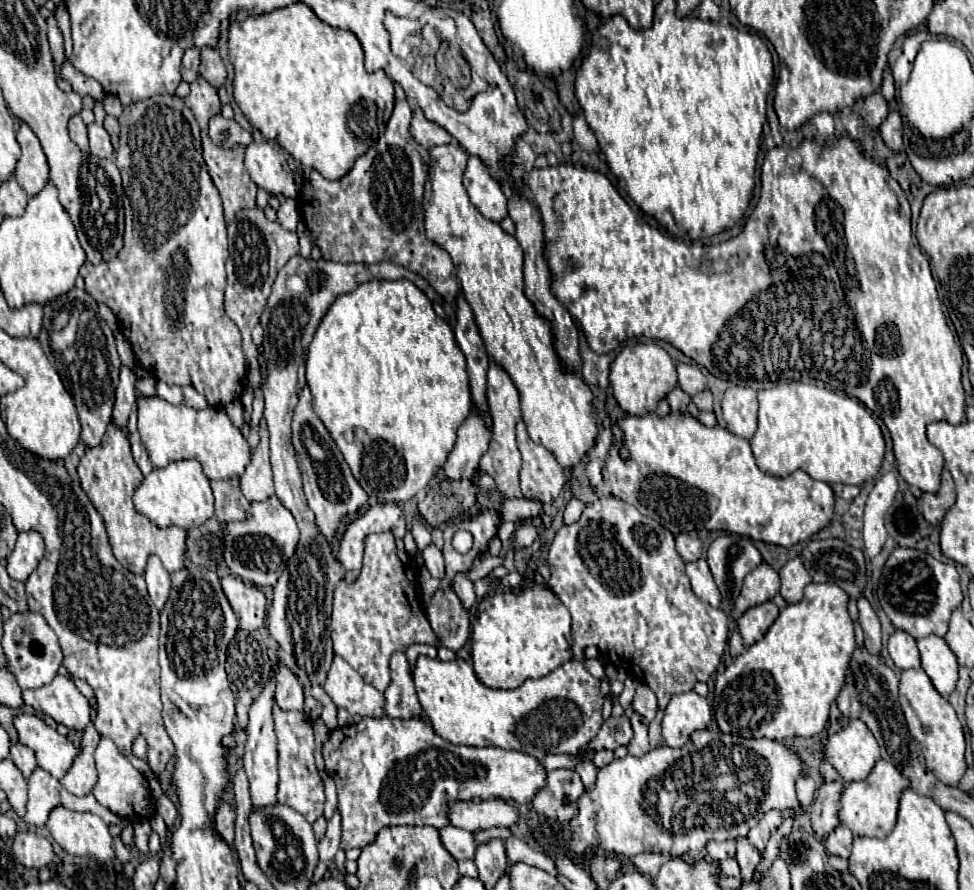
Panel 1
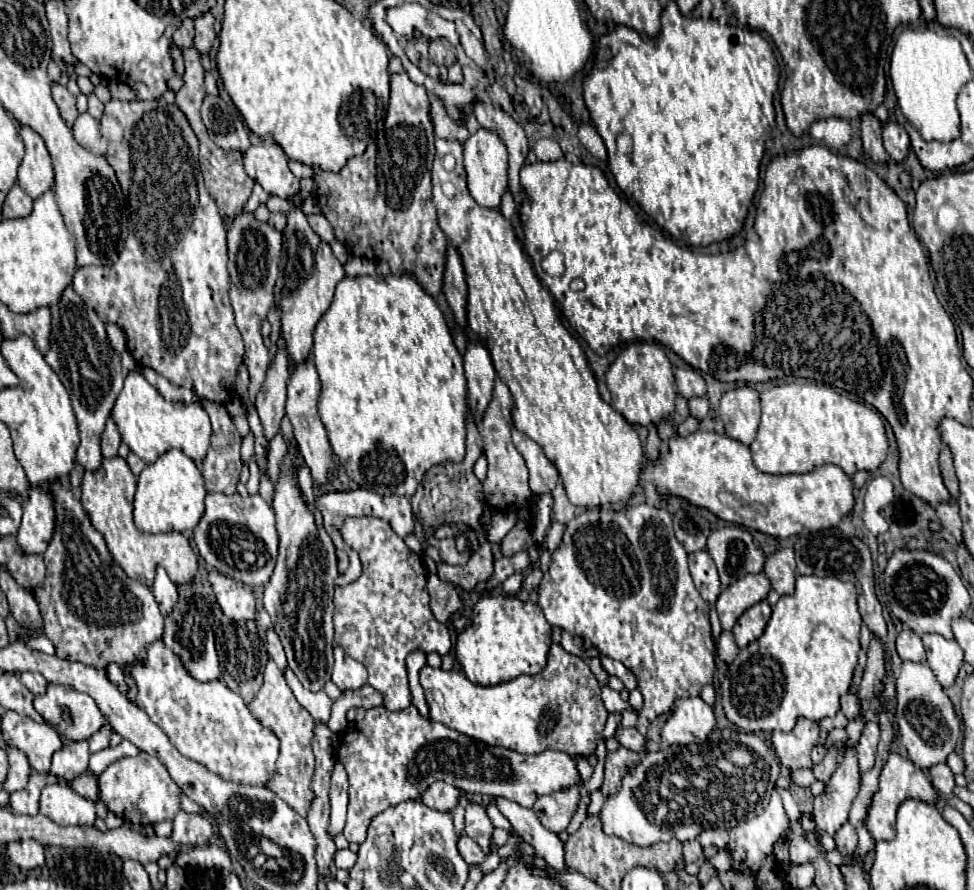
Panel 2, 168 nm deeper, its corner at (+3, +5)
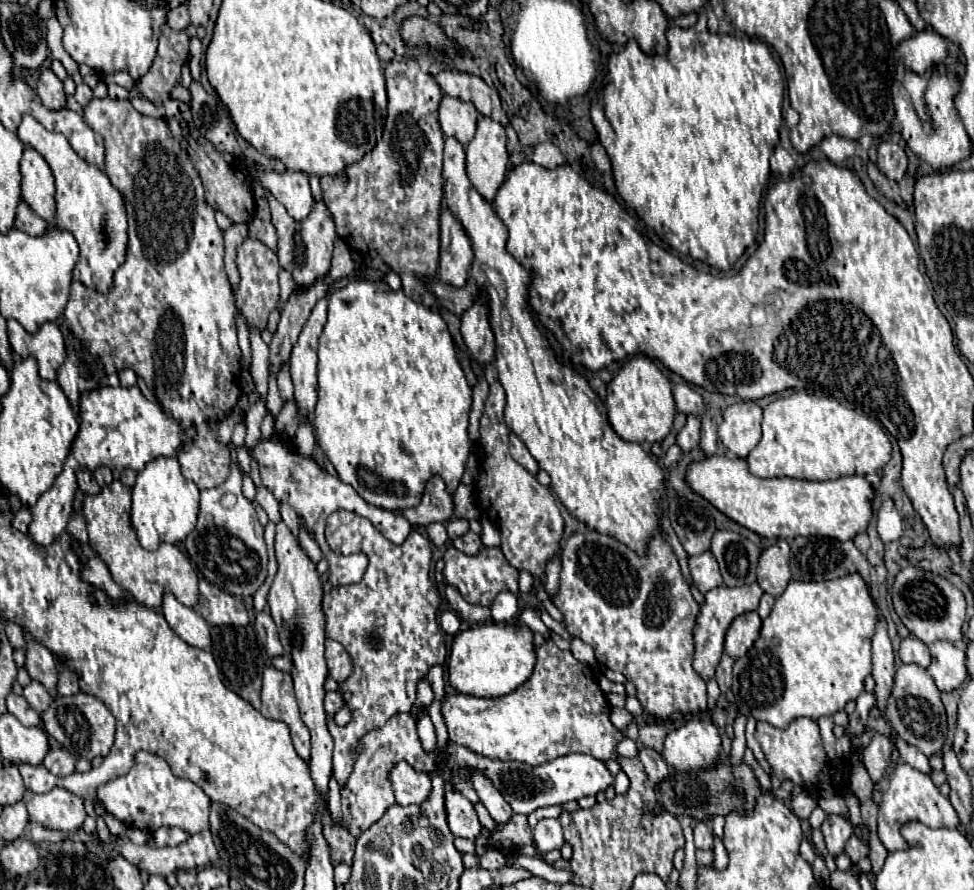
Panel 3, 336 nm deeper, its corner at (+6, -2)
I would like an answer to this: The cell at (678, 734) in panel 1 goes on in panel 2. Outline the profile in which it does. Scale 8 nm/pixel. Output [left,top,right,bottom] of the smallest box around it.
[662,698,716,746]

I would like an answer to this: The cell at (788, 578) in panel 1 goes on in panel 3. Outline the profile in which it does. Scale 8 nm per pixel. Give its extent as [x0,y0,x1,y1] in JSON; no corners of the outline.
[757,539,791,599]

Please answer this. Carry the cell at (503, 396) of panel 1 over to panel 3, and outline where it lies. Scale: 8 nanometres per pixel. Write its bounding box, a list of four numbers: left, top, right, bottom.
[481,371,563,577]

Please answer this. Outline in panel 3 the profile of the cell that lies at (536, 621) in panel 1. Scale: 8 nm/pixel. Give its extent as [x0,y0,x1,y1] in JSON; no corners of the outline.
[449,623,535,697]

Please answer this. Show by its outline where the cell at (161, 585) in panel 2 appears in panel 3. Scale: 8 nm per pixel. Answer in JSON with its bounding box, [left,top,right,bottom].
[161,593,209,649]

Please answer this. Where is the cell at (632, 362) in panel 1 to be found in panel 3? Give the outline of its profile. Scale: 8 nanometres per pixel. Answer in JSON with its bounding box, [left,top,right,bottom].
[605,355,675,443]

